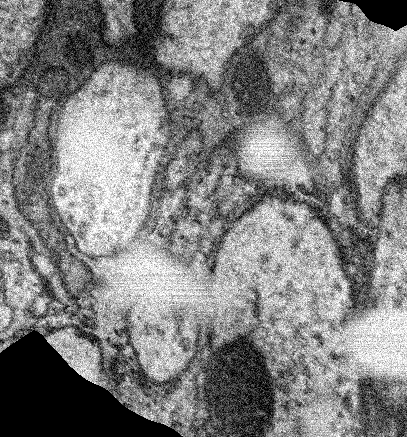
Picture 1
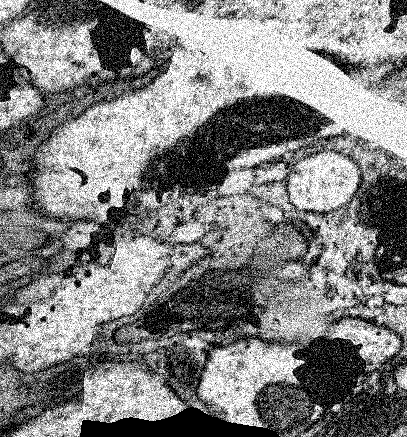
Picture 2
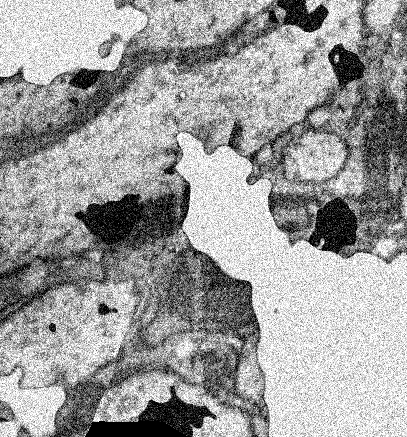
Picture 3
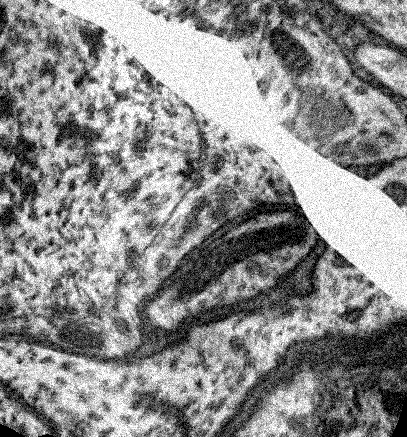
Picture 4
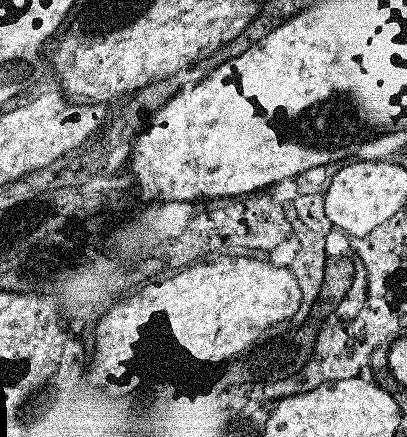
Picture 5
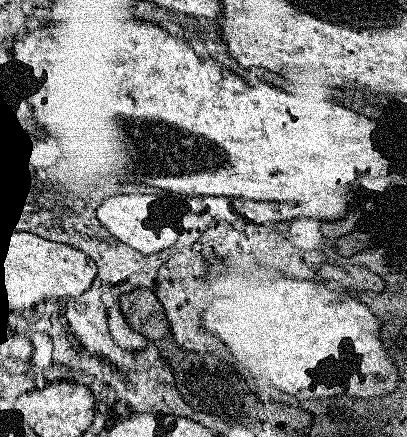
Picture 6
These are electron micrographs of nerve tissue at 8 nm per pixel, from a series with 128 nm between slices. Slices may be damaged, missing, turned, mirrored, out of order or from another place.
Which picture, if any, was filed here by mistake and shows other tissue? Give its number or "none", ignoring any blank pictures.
4

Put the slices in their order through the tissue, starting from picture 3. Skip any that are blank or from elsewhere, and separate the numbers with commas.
3, 2, 6, 5, 1

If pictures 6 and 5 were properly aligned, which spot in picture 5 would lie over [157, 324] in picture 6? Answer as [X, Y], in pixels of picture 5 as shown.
[319, 285]

